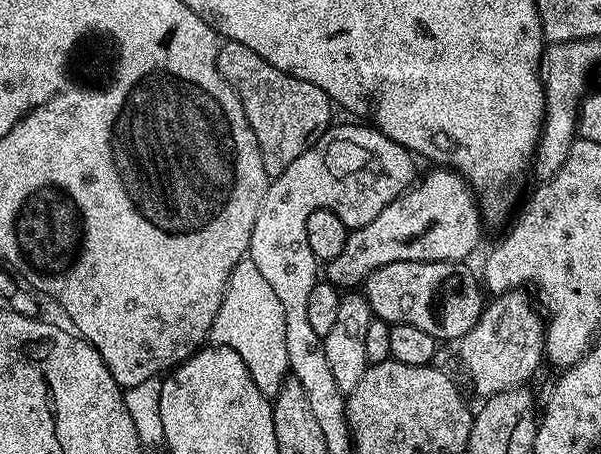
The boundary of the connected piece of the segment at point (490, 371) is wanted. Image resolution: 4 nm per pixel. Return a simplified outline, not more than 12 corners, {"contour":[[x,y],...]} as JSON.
{"contour":[[510,291],[459,342],[481,399],[543,363],[545,321]]}

